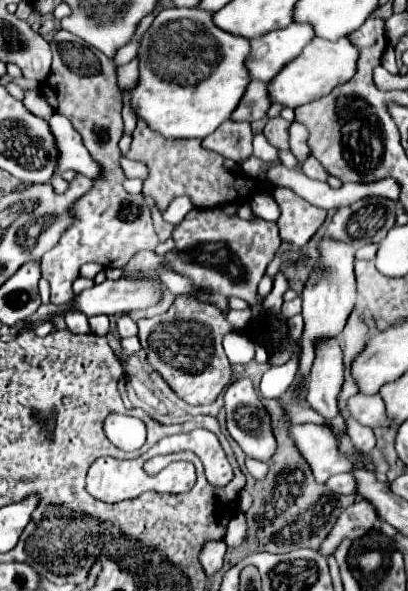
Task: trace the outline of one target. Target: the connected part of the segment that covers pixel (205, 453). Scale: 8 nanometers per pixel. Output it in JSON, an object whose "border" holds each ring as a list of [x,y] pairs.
{"border":[[[192,430],[188,434],[174,434],[162,438],[158,444],[154,444],[146,456],[158,456],[158,454],[170,454],[178,450],[192,450],[198,454],[198,458],[204,462],[206,478],[212,486],[226,486],[232,478],[232,466],[226,460],[226,454],[218,442],[218,438],[210,430]]]}

